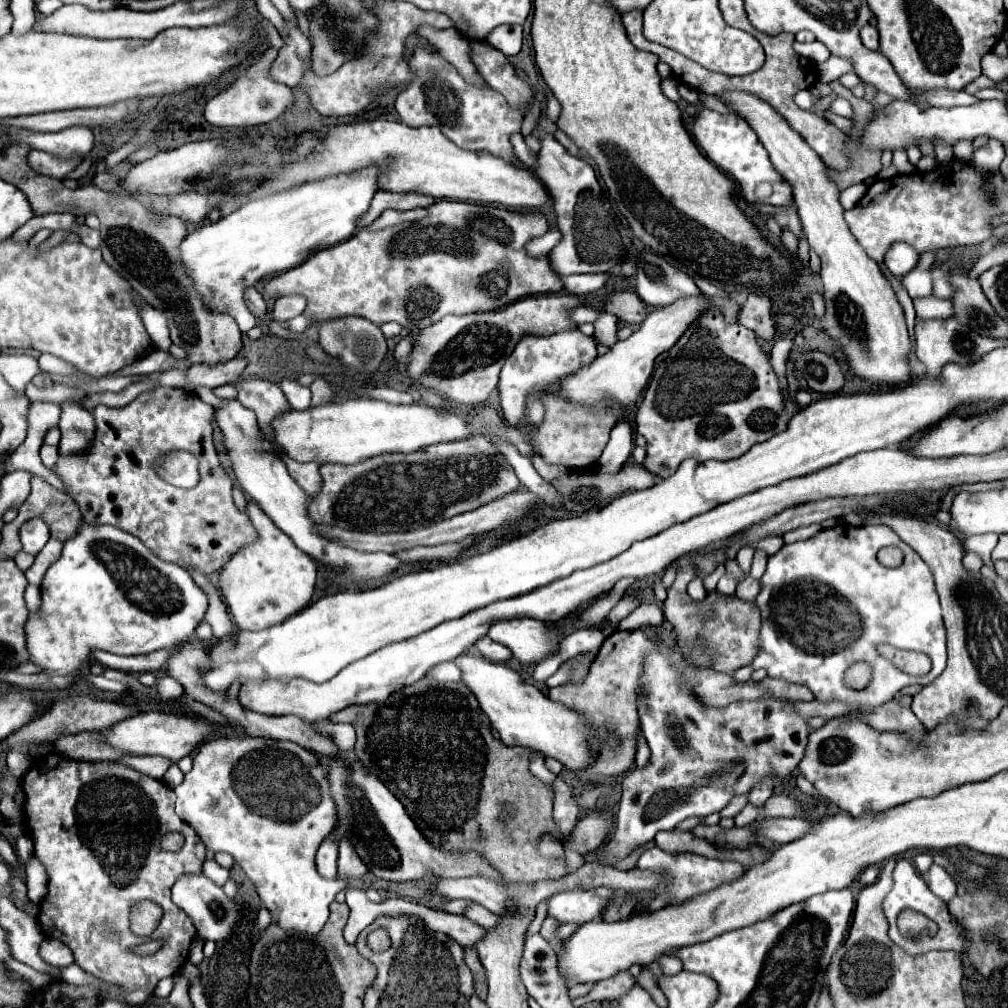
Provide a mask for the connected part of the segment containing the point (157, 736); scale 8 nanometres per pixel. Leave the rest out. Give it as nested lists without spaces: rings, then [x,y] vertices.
[[[141,711],[129,719],[119,721],[111,729],[107,729],[105,735],[111,747],[135,755],[163,755],[169,757],[173,763],[177,763],[181,757],[189,755],[197,747],[197,743],[203,743],[205,737],[213,731],[215,731],[213,723],[207,723],[197,717],[185,717],[185,715],[163,713],[163,711]]]

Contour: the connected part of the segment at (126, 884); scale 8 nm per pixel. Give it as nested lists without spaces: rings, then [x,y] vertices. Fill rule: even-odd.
[[[55,753],[35,759],[21,785],[27,795],[23,807],[25,827],[35,843],[35,855],[47,867],[49,877],[47,895],[41,901],[41,913],[37,917],[39,925],[49,937],[63,941],[73,951],[75,963],[83,971],[107,983],[121,985],[127,991],[127,1003],[147,1003],[163,977],[179,973],[187,961],[187,951],[195,937],[191,919],[171,901],[171,887],[183,875],[201,873],[205,861],[205,845],[195,829],[175,813],[175,791],[163,781],[147,777],[117,761],[89,763],[65,759]],[[169,831],[185,833],[185,847],[177,853],[169,853],[159,847],[161,837]],[[141,899],[151,899],[165,911],[159,927],[149,937],[139,937],[129,929],[129,907],[133,901]],[[161,937],[165,939],[165,945],[157,953],[133,953],[135,945]]]

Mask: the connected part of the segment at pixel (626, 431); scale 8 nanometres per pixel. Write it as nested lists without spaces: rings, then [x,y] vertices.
[[[619,421],[613,431],[611,439],[599,459],[599,471],[613,473],[615,469],[623,467],[625,461],[629,461],[633,449],[633,427],[629,421]]]

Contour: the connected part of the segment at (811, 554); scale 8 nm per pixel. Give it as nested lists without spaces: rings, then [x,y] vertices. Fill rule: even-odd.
[[[839,523],[831,529],[819,531],[815,537],[807,541],[795,541],[783,545],[775,555],[769,555],[767,569],[761,577],[761,591],[755,599],[757,607],[761,609],[761,635],[759,635],[759,653],[753,659],[753,669],[765,669],[769,677],[785,679],[797,685],[805,685],[813,691],[815,699],[821,703],[829,701],[843,701],[853,707],[877,707],[891,701],[903,687],[907,685],[929,685],[935,677],[939,677],[945,669],[947,653],[945,653],[945,625],[939,607],[939,595],[935,593],[935,583],[931,571],[921,561],[921,557],[903,541],[899,541],[897,533],[891,533],[887,527],[875,525],[861,525],[853,527],[847,523]],[[895,545],[903,551],[903,563],[895,569],[883,567],[877,561],[877,551],[881,547]],[[869,639],[875,639],[871,643]],[[885,643],[905,649],[905,651],[919,651],[925,653],[933,669],[925,677],[911,677],[899,671],[891,661],[881,657],[875,645]],[[857,661],[865,661],[873,667],[871,685],[863,691],[853,691],[843,681],[843,671]]]

